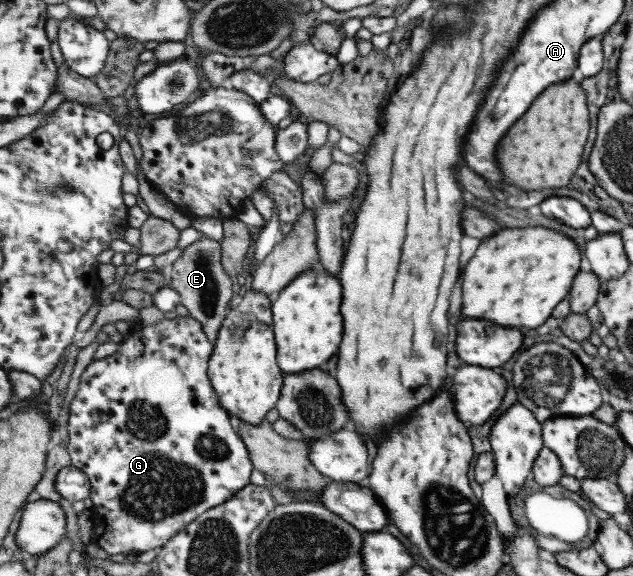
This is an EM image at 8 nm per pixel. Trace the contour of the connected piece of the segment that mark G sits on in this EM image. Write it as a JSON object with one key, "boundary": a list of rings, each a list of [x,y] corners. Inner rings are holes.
{"boundary":[[[190,315],[176,317],[173,320],[163,319],[147,327],[136,326],[133,333],[118,346],[115,353],[92,362],[80,376],[78,391],[70,404],[67,447],[72,464],[85,471],[91,481],[89,497],[93,501],[92,516],[95,523],[93,540],[113,559],[165,547],[166,542],[182,532],[188,524],[197,520],[203,513],[229,501],[239,490],[251,484],[254,462],[251,460],[250,450],[242,435],[233,430],[233,424],[229,422],[230,414],[222,405],[211,380],[210,361],[215,347],[203,328],[203,324]]]}

